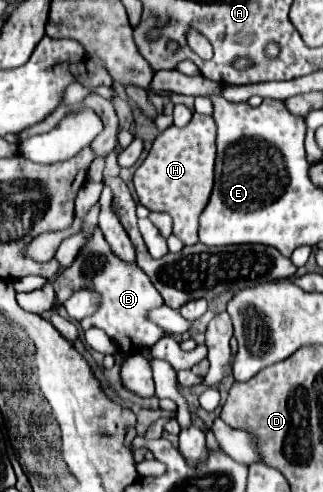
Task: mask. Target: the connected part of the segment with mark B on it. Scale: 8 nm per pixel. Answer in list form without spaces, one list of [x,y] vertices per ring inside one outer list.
[[[98,228],[92,232],[88,246],[84,246],[84,250],[78,254],[78,258],[70,268],[66,268],[54,282],[48,282],[40,290],[18,292],[16,300],[24,310],[42,314],[42,310],[50,310],[52,306],[64,304],[68,296],[80,288],[90,288],[102,294],[102,306],[96,310],[96,314],[80,321],[83,330],[86,331],[92,326],[102,328],[112,340],[116,340],[118,348],[126,354],[136,354],[142,346],[154,346],[164,336],[164,330],[146,318],[150,308],[164,304],[162,296],[158,296],[158,290],[154,288],[150,278],[136,264],[134,266],[124,264],[112,254],[110,246],[106,244]]]

